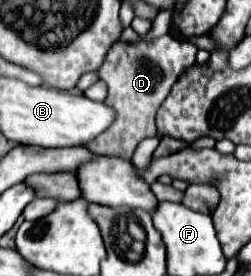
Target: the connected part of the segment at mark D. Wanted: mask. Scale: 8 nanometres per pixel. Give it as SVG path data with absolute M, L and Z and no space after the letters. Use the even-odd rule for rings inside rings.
M171 34L153 38L149 42L115 42L115 46L111 46L107 52L103 66L97 70L97 76L109 86L105 102L117 110L119 118L113 122L113 126L109 126L109 130L99 134L95 142L89 142L87 148L95 150L95 154L131 158L133 150L143 138L157 134L155 112L169 96L179 76L195 64L195 54L197 48L191 42L175 40Z

